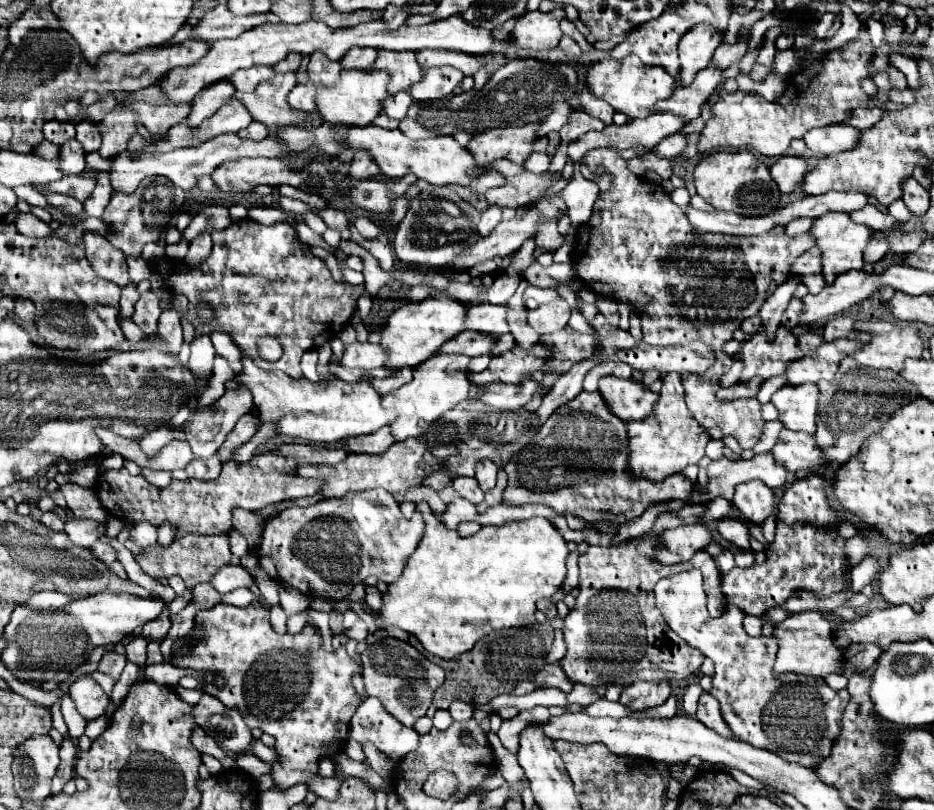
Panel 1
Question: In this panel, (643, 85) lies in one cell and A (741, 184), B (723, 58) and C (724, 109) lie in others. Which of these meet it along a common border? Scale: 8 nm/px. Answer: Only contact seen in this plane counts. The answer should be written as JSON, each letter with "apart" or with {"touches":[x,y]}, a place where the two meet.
{"A":"apart","B":"apart","C":"apart"}

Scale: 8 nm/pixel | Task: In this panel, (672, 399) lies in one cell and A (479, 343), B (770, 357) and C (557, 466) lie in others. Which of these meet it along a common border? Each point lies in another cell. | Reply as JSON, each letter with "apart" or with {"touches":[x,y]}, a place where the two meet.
{"A":"apart","B":"apart","C":{"touches":[648,479]}}

